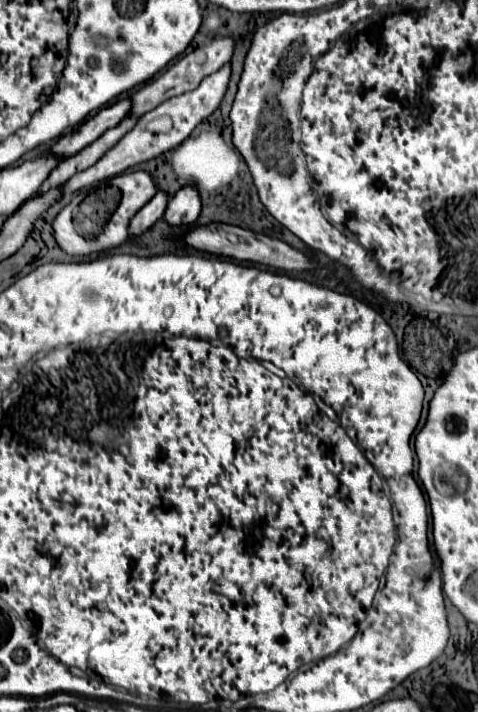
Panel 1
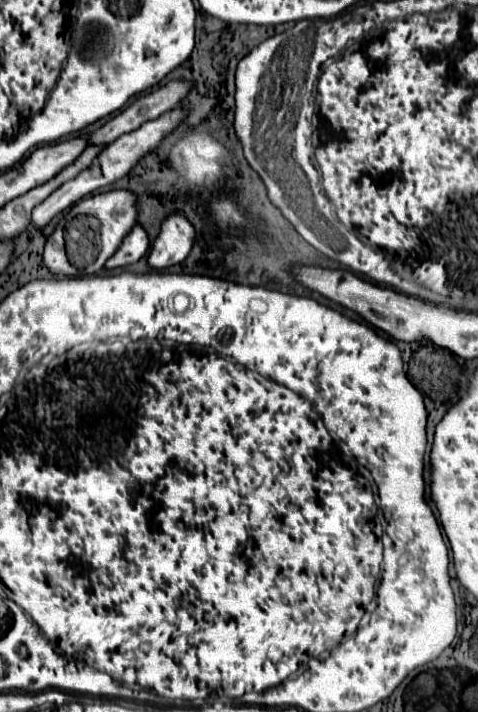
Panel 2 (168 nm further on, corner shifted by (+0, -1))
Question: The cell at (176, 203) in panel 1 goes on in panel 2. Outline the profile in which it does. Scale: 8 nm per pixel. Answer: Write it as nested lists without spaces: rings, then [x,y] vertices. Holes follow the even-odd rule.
[[[182,211],[170,213],[160,227],[160,235],[156,237],[148,263],[150,267],[164,269],[184,261],[194,243],[194,227],[186,219]]]

